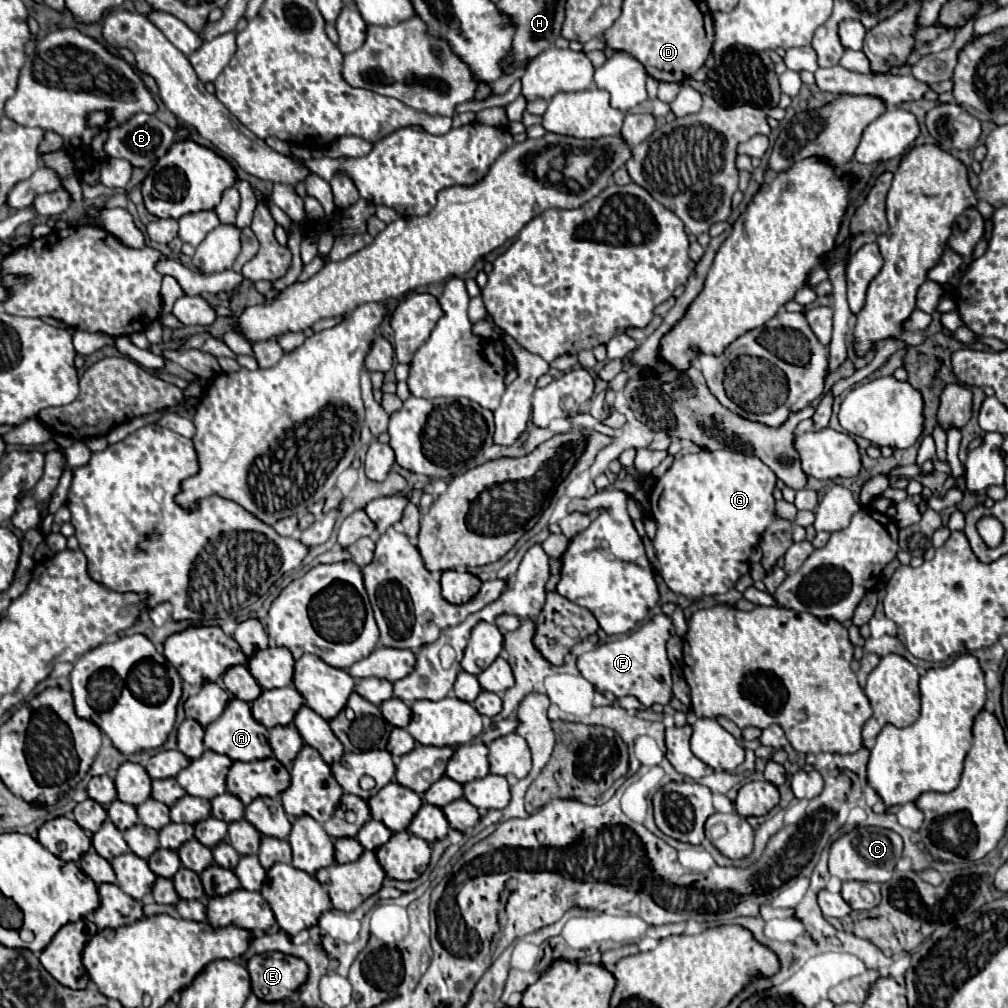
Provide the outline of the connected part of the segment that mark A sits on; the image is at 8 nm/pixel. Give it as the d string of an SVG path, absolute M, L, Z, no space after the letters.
M231 697L225 711L219 715L219 719L215 719L213 723L209 723L205 727L205 739L203 739L205 747L227 755L233 761L257 761L257 759L267 759L271 757L271 747L267 741L267 729L257 723L251 715L251 709L245 701Z

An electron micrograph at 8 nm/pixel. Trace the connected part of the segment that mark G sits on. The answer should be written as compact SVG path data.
M703 449L695 455L683 455L675 459L671 469L657 479L651 491L651 511L657 523L653 545L661 575L671 591L689 599L701 599L703 595L727 593L735 587L737 579L749 571L749 555L775 515L775 483L775 473L761 459L745 457L727 449Z

